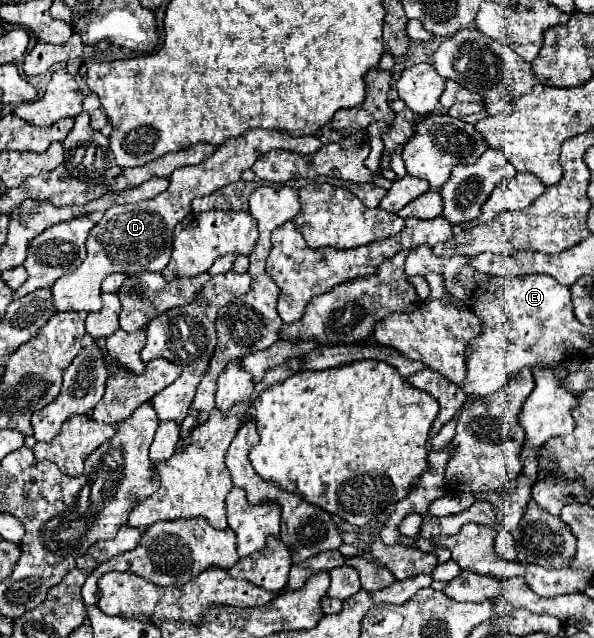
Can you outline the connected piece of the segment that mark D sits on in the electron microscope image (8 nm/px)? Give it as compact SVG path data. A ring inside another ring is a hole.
M252 129L246 135L232 137L216 147L216 151L198 163L196 167L180 167L170 175L170 187L148 201L140 201L134 205L114 205L110 207L102 219L94 225L86 239L88 255L82 265L72 273L60 277L52 285L54 301L58 311L100 311L100 285L112 273L140 273L140 271L162 271L172 255L172 235L174 227L192 211L190 203L196 197L210 195L212 191L234 183L240 179L242 171L250 169L258 157L262 157L270 149L288 149L298 153L316 153L322 147L320 137L290 137L280 131Z

